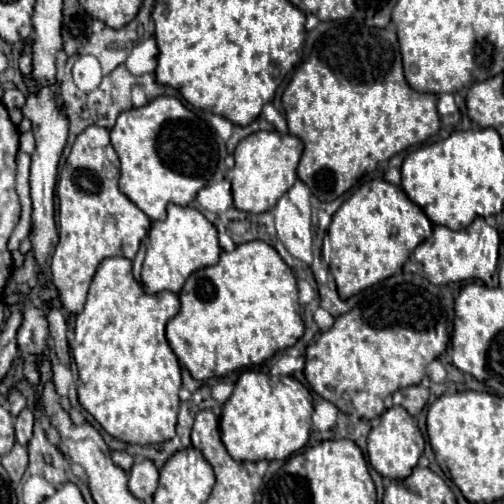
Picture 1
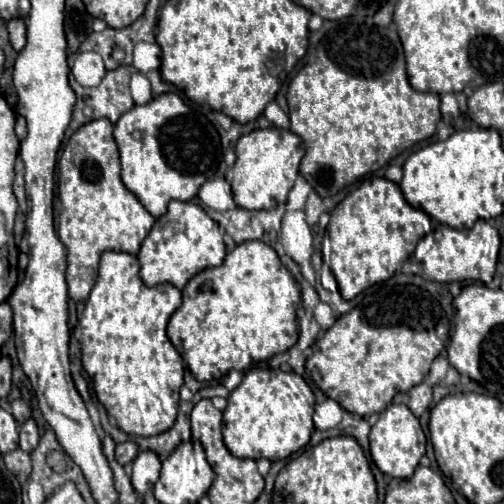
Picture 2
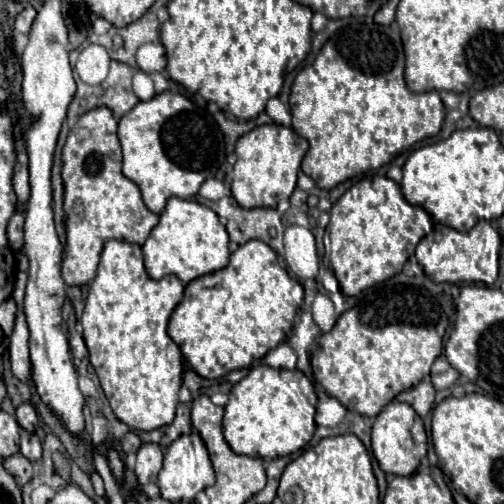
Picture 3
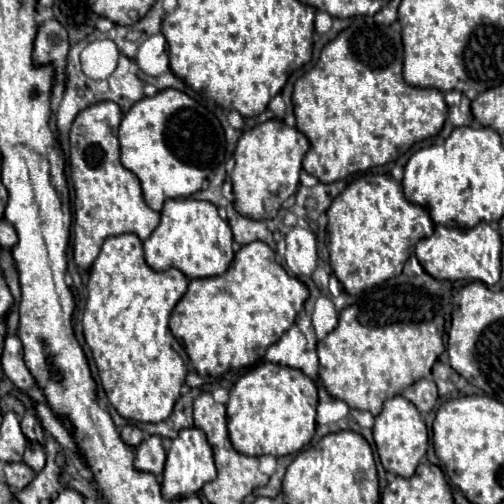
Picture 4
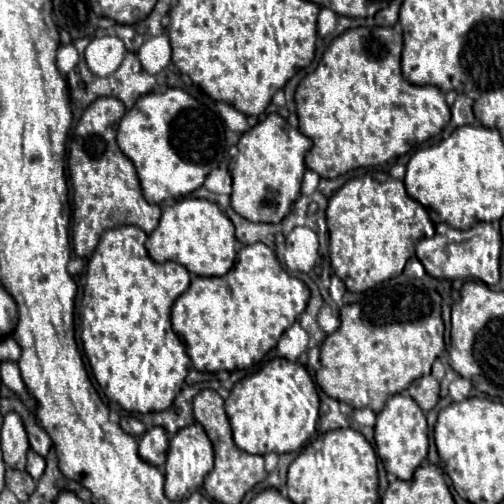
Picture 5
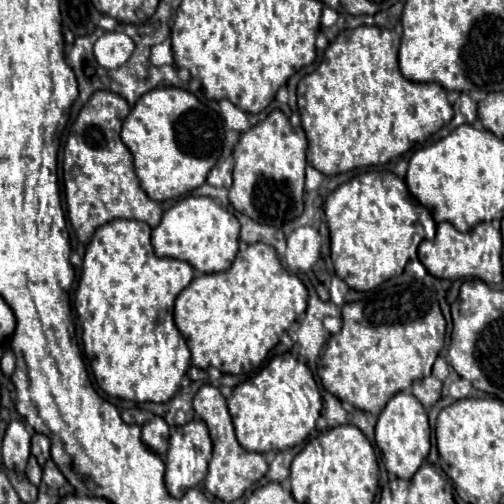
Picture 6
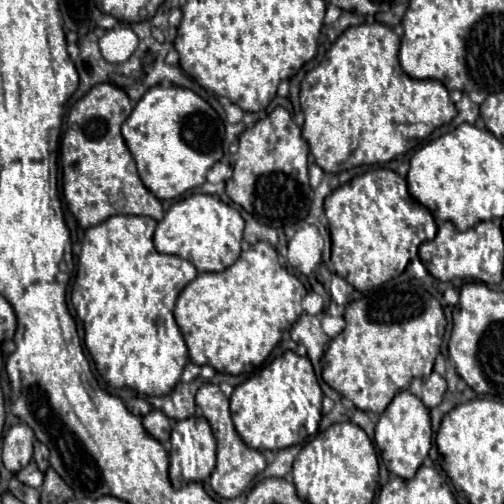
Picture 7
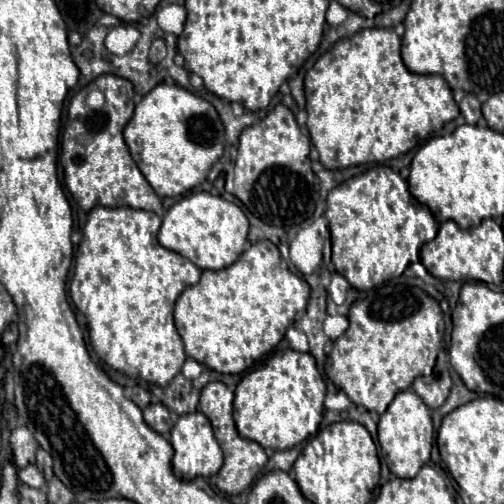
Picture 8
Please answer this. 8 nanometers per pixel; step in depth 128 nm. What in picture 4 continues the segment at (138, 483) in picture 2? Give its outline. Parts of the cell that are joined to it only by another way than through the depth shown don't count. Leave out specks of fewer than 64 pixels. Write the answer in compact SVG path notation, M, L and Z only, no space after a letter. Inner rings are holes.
M146 436L142 440L142 444L136 448L134 466L142 472L152 472L160 480L162 470L164 470L164 460L166 460L166 450L162 446L162 438L160 436Z

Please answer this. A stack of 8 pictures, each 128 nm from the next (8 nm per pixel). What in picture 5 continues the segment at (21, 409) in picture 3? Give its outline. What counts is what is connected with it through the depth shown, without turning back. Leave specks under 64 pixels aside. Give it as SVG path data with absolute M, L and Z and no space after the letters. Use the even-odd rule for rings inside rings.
M30 424L30 426L26 428L26 432L28 432L28 440L30 440L32 450L34 450L36 454L40 454L40 456L46 456L48 450L52 448L52 440L50 440L50 436L46 434L46 430L44 430L42 426L38 426L38 424Z

